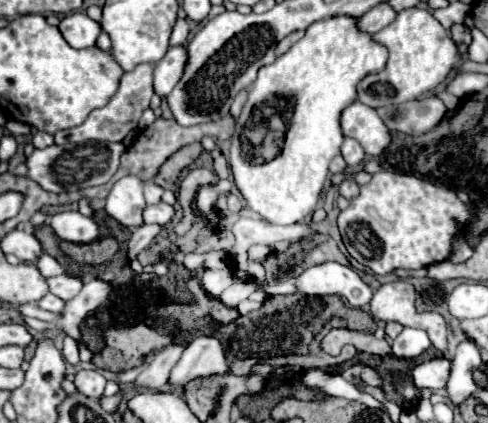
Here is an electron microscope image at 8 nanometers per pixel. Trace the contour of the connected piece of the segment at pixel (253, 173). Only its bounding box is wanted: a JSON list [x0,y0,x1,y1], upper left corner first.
[230,16,386,224]

